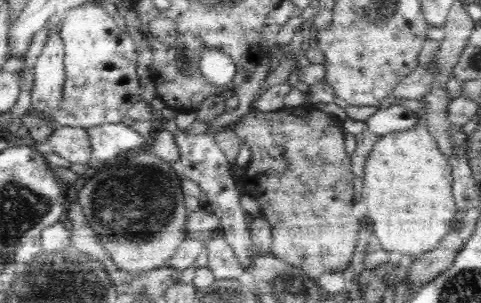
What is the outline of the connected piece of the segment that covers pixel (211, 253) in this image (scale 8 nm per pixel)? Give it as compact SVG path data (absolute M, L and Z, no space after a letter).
M215 232L207 241L208 269L216 279L238 279L246 270L238 263L224 236Z

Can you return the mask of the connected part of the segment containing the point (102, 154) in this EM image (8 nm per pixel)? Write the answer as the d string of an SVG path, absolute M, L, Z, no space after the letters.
M100 124L86 129L91 142L91 156L96 160L116 158L122 152L143 148L146 136L141 135L131 126L118 124Z

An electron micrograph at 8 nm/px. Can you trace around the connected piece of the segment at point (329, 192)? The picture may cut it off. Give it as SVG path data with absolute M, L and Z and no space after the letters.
M256 105L249 113L245 114L235 126L236 134L243 141L244 146L248 147L251 152L251 161L244 167L242 181L244 183L244 193L250 197L254 197L261 207L261 216L272 226L272 246L270 246L270 254L274 257L280 258L282 261L286 260L289 264L302 268L302 270L310 278L310 281L316 279L326 272L340 272L351 266L354 252L356 250L361 230L361 219L354 214L353 200L353 178L350 165L350 156L345 149L344 144L344 130L340 123L341 117L334 117L328 113L320 111L316 107L310 105L301 105L299 107L284 107L277 111L262 110Z

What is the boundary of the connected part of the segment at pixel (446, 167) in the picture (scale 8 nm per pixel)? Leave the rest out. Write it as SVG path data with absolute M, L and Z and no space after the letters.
M421 123L414 128L378 137L365 162L363 176L363 197L369 222L373 224L374 235L384 250L398 250L416 259L438 246L454 226L456 204L452 193L453 174L447 156L440 152L434 137Z

